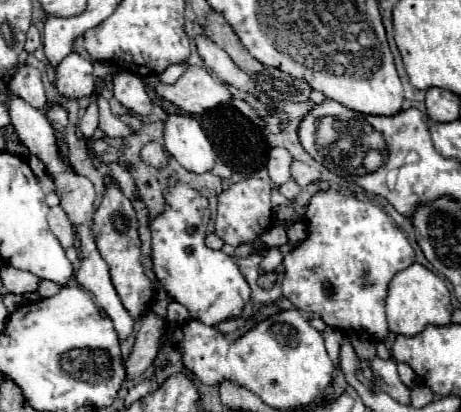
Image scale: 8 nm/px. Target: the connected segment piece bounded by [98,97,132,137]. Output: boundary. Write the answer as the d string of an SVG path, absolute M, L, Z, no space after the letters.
M102 97L100 103L98 103L98 109L100 109L100 129L104 131L106 137L126 137L132 133L130 127L126 127L118 117L114 117L110 113L110 107L108 107L108 101Z

